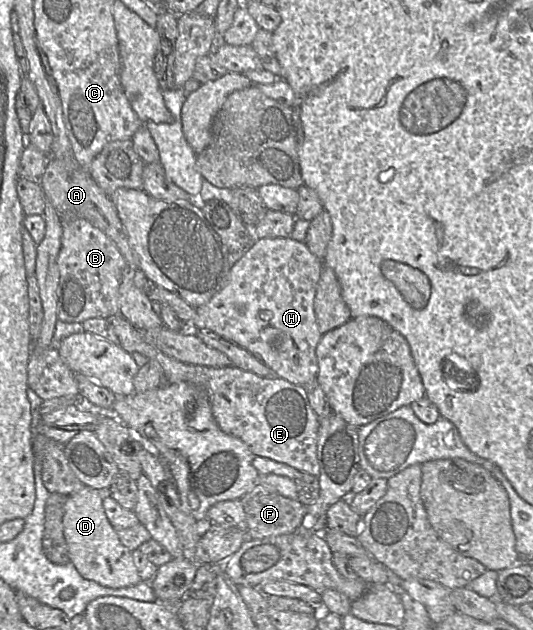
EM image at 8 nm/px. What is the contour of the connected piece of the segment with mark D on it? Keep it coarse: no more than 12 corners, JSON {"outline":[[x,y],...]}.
{"outline":[[104,493],[68,495],[63,532],[70,562],[103,586],[141,578],[105,514]]}

